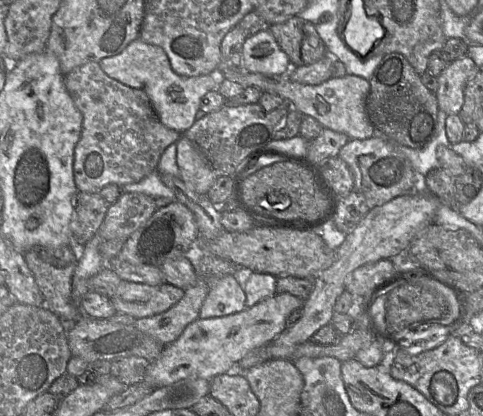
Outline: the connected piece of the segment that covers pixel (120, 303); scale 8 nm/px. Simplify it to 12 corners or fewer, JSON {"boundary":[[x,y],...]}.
{"boundary":[[122,280],[110,300],[140,319],[167,311],[183,296],[168,282]]}

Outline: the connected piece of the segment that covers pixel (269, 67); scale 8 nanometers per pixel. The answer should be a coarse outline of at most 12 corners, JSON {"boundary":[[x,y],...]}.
{"boundary":[[269,29],[241,49],[243,70],[286,76],[287,54]]}

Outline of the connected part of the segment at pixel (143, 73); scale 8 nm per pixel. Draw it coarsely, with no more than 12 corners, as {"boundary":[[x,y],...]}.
{"boundary":[[140,37],[98,64],[145,91],[161,123],[182,135],[220,71],[176,74]]}

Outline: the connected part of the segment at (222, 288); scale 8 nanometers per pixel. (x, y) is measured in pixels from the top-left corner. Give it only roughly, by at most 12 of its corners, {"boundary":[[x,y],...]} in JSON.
{"boundary":[[233,274],[207,278],[209,292],[199,318],[246,309]]}

